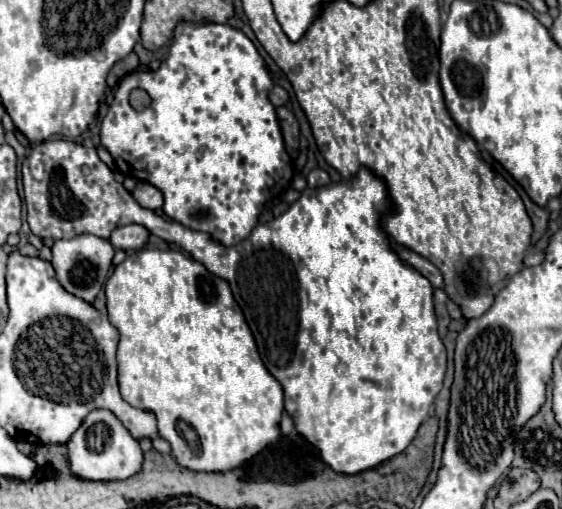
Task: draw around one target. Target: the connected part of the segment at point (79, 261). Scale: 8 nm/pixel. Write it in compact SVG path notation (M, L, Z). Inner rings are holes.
M84 233L80 237L56 241L56 245L52 245L52 261L50 263L56 271L58 281L64 285L64 289L68 293L92 303L96 299L98 291L102 289L102 285L106 283L108 269L112 265L112 257L114 257L114 247L110 245L110 241ZM54 253L56 253L56 257L54 257Z

